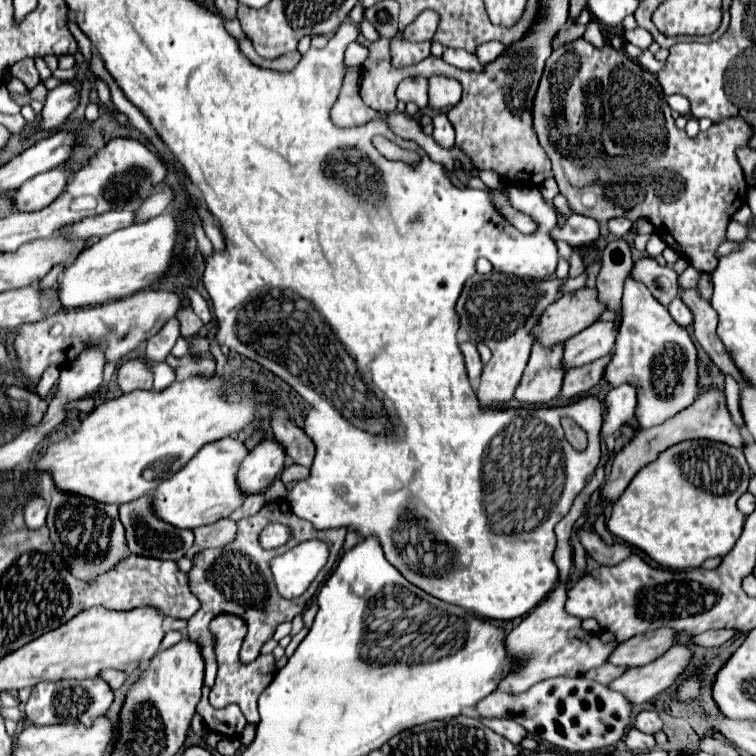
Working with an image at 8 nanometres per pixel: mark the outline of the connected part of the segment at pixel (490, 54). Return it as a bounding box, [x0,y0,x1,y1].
[476,41,506,63]

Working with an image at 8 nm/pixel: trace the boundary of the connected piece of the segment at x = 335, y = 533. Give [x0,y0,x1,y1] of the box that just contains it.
[324,527,346,579]

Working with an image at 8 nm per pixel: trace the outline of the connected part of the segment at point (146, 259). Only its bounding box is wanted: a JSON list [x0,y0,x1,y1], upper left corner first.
[58,213,176,309]

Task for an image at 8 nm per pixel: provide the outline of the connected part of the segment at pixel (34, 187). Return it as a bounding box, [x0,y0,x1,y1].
[14,167,72,213]

